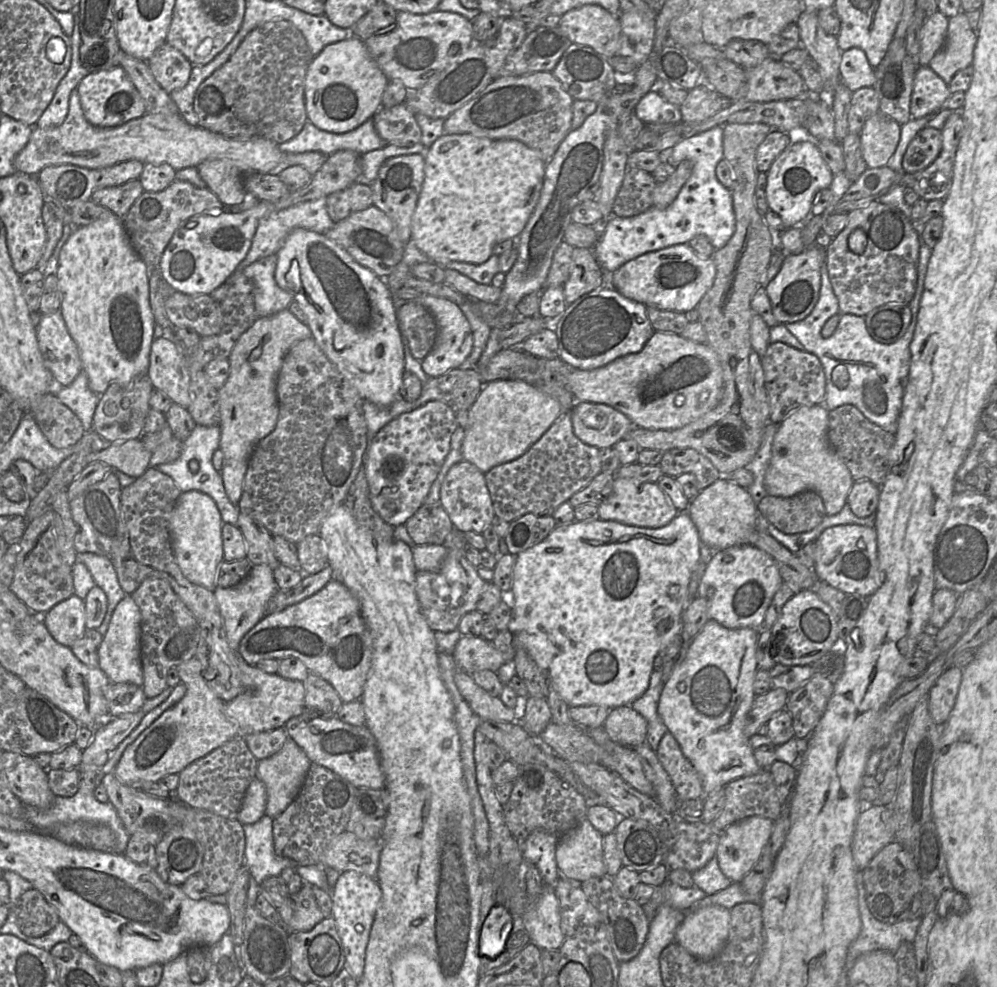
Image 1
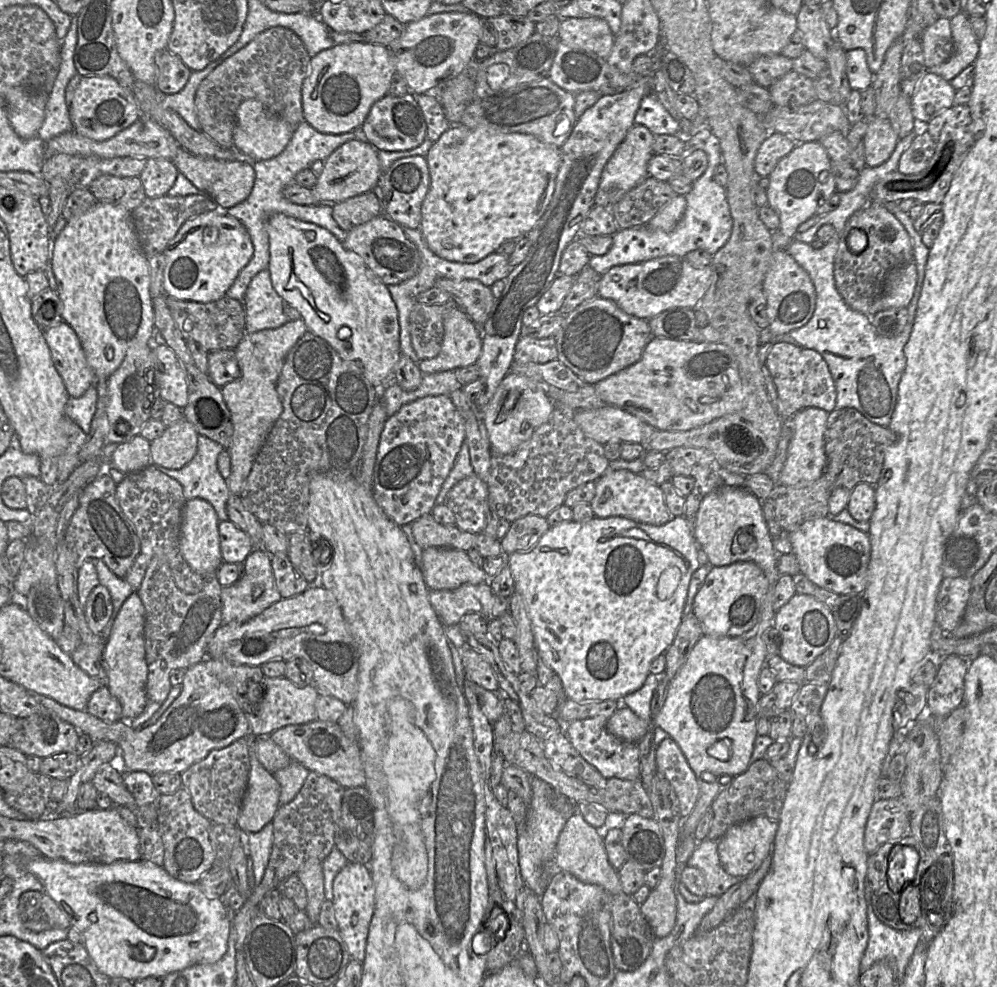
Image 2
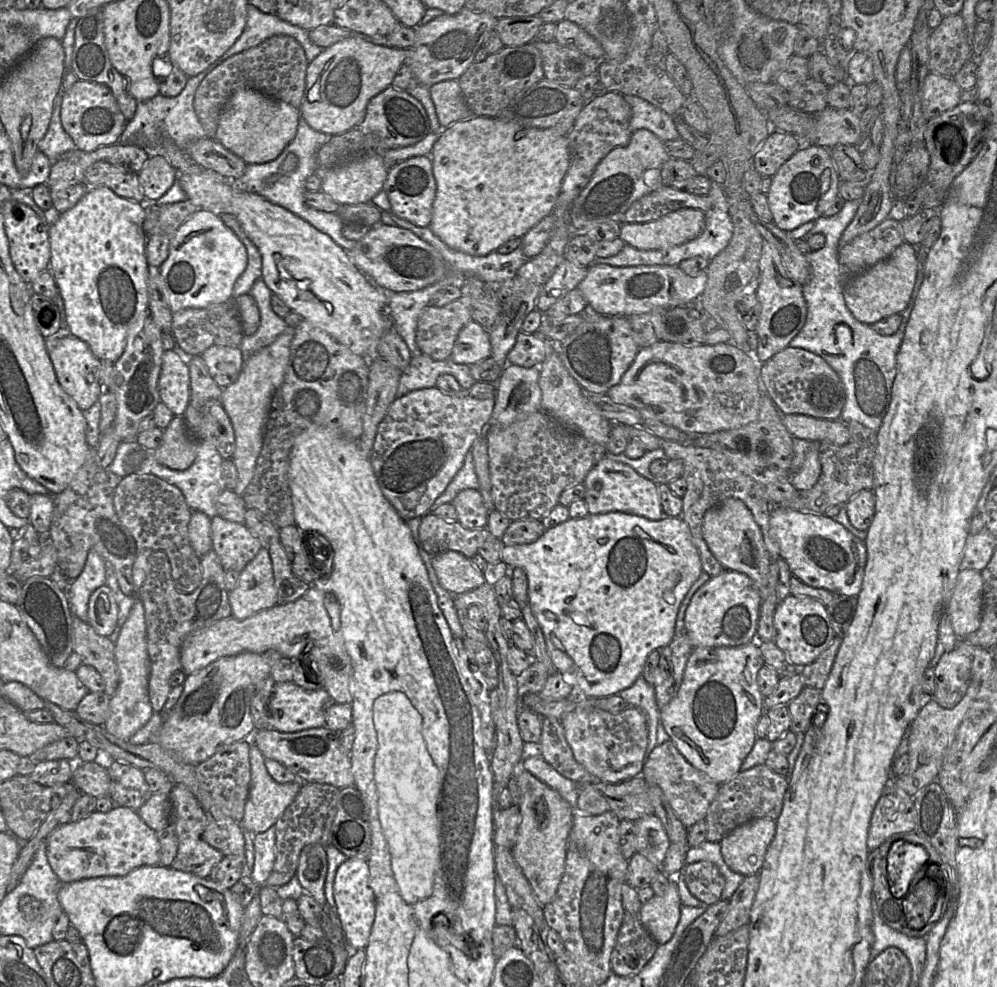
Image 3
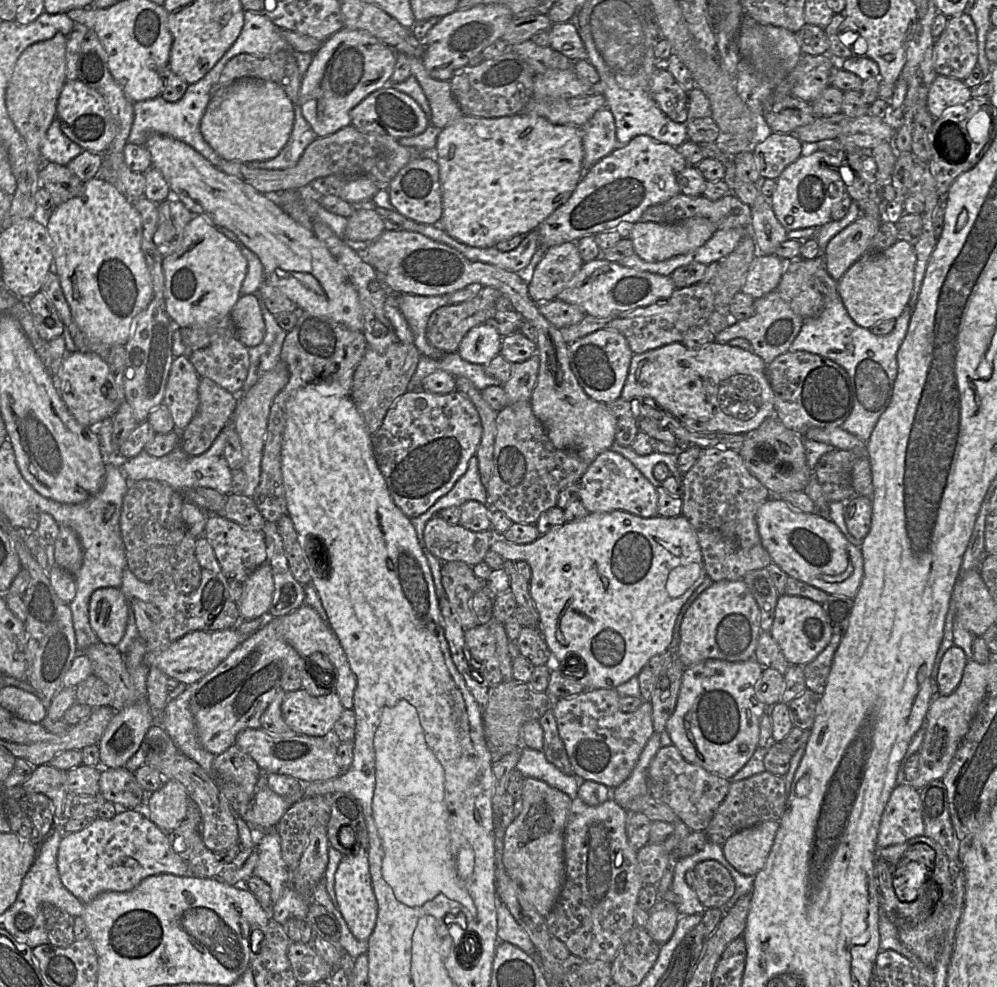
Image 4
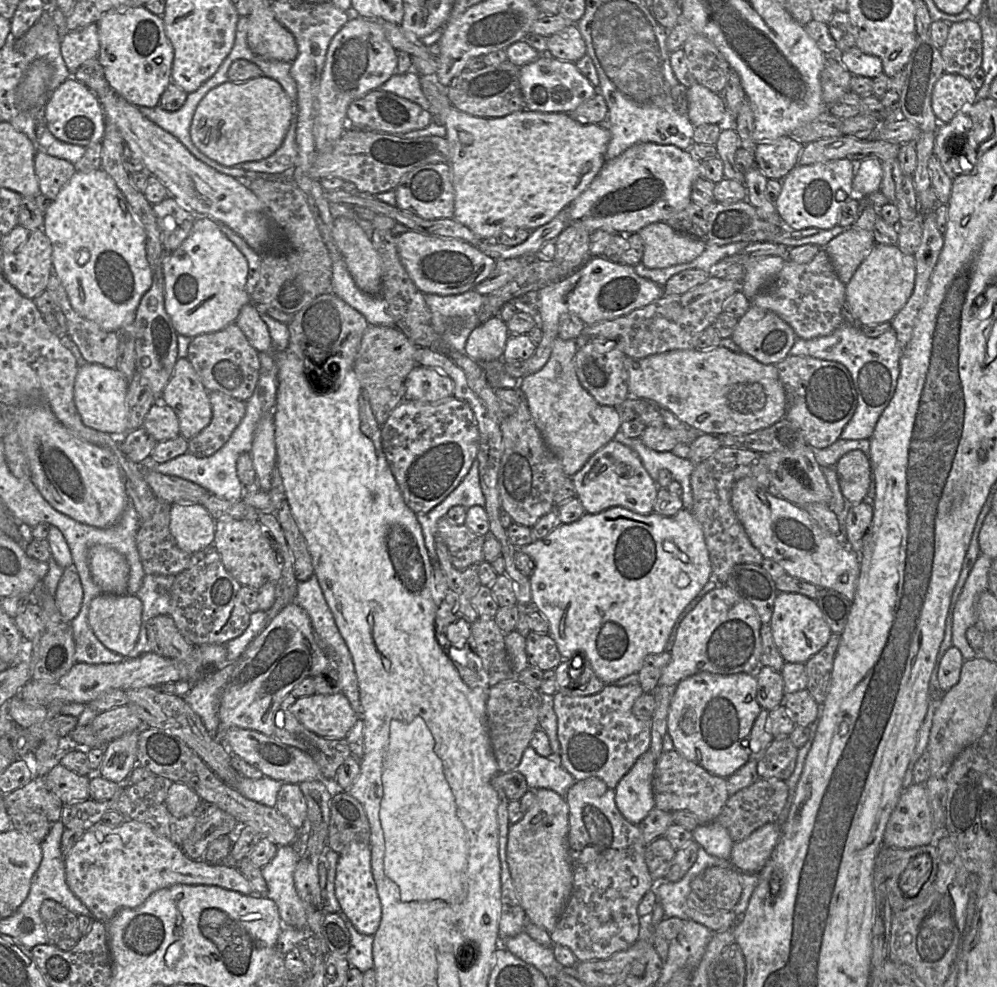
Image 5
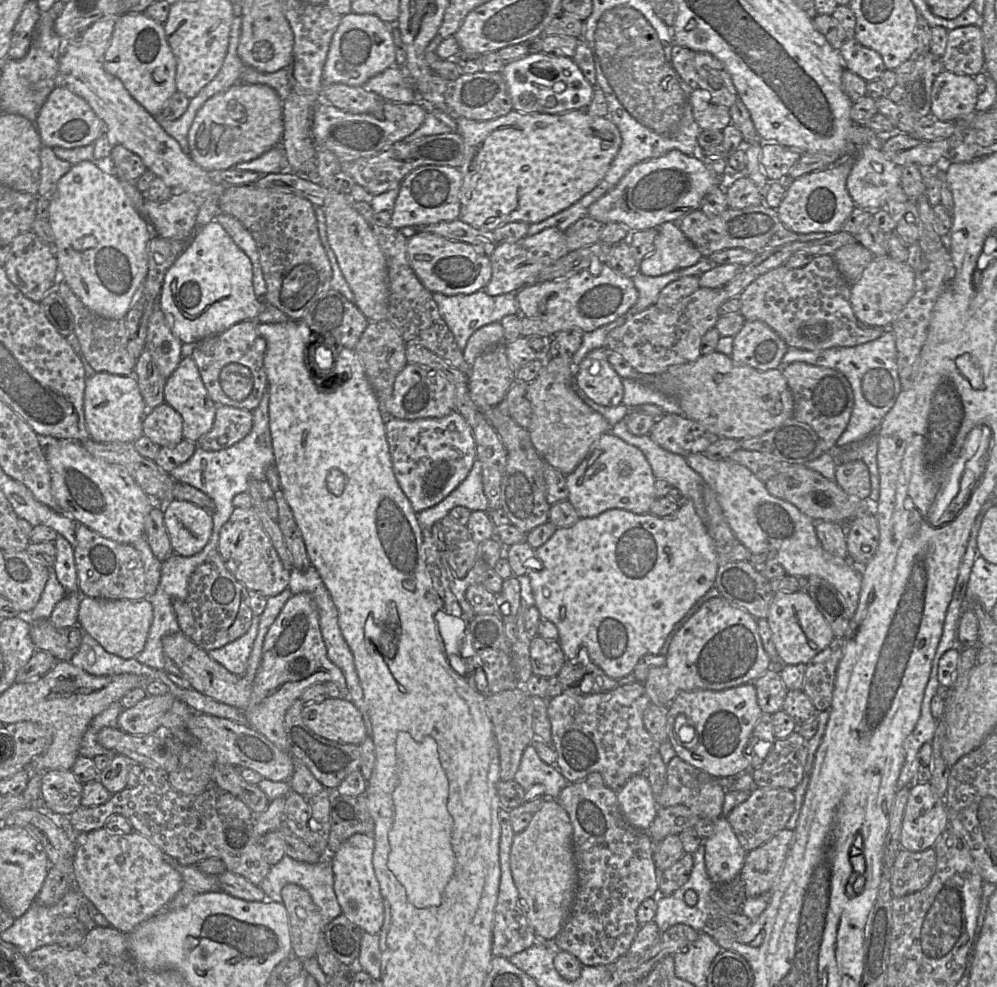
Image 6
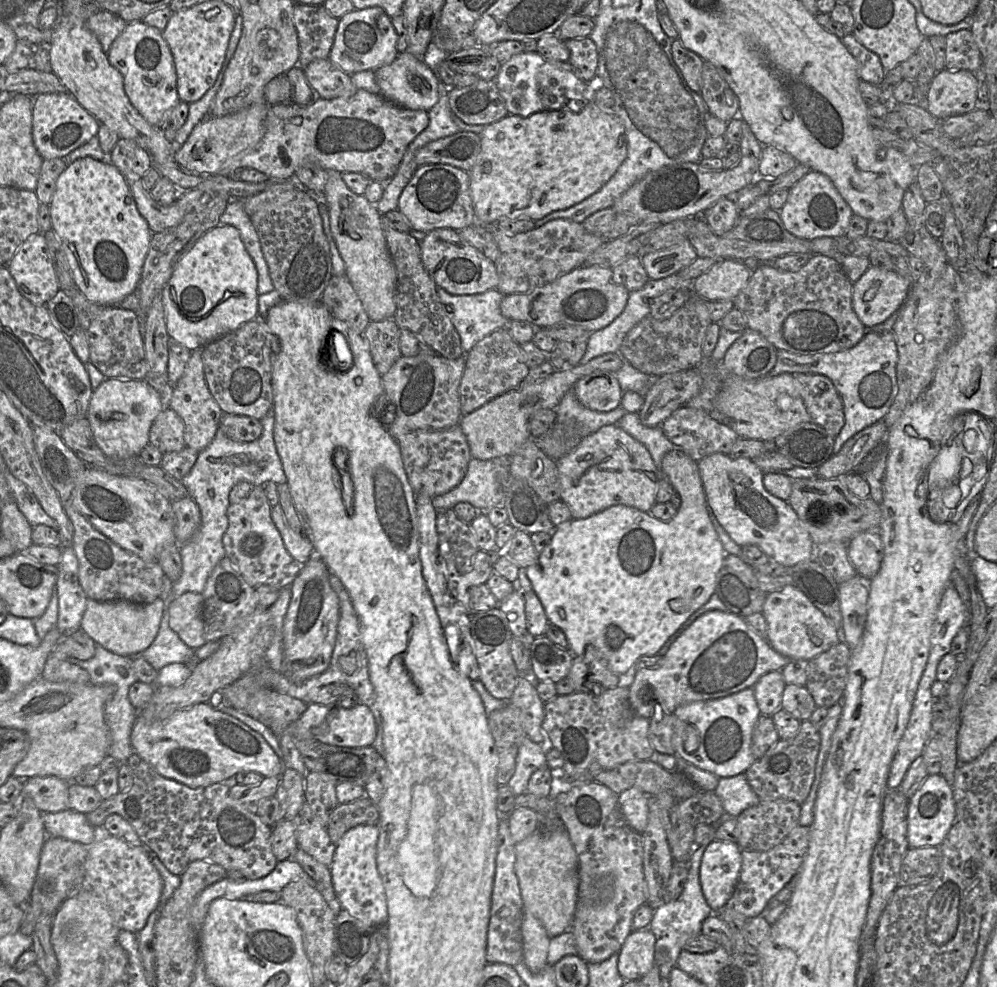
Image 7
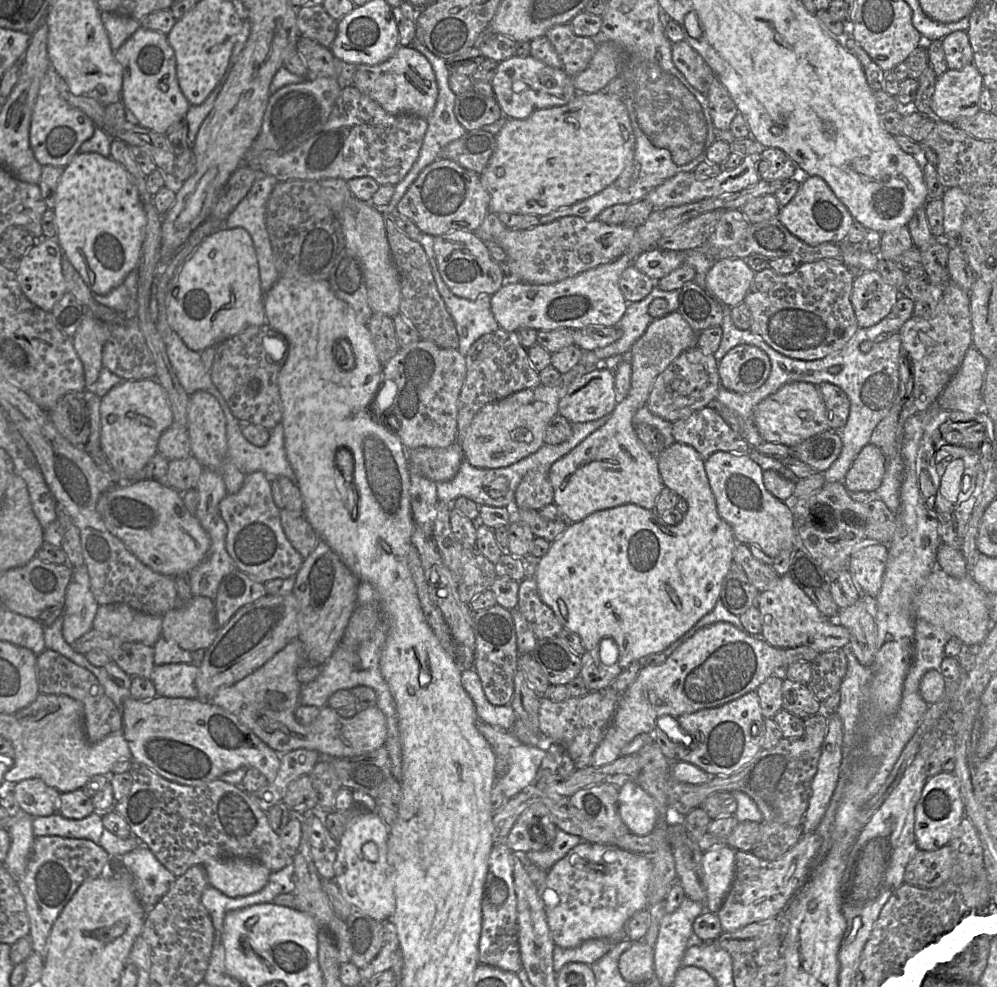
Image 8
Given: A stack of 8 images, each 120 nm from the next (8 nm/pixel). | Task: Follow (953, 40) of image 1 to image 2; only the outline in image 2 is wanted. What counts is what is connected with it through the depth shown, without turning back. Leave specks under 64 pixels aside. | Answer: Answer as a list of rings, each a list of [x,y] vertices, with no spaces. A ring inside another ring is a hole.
[[[961,11],[951,18],[950,24],[954,52],[947,61],[928,70],[948,82],[969,65],[974,65],[979,52],[979,41],[973,33],[966,12]]]

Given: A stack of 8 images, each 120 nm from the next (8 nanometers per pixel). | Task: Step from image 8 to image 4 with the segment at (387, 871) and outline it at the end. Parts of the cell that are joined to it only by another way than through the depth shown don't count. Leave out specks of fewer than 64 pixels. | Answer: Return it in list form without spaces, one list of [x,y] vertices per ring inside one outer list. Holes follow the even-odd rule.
[[[367,853],[342,858],[335,873],[335,893],[340,912],[351,933],[357,940],[367,941],[376,926],[378,914]]]

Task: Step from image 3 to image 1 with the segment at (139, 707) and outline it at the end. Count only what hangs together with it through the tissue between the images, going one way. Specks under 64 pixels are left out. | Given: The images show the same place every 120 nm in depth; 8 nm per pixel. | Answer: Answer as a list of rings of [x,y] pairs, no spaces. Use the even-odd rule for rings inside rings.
[[[126,595],[116,606],[98,650],[99,668],[111,683],[132,683],[143,686],[140,637],[141,613],[131,595]]]

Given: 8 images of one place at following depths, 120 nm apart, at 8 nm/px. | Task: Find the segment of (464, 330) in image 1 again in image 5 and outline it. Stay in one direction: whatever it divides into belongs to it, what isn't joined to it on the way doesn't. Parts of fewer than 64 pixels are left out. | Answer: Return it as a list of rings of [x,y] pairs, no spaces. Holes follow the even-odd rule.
[[[499,316],[477,326],[469,335],[465,354],[478,363],[501,361],[510,332]]]

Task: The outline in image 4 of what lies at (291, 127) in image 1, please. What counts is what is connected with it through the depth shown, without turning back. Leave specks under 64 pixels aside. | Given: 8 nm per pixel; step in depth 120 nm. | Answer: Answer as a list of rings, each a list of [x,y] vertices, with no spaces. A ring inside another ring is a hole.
[[[286,51],[265,57],[239,54],[230,59],[221,72],[218,82],[212,87],[212,95],[219,89],[241,79],[257,78],[278,84],[294,103],[298,103],[301,76],[296,59]]]

